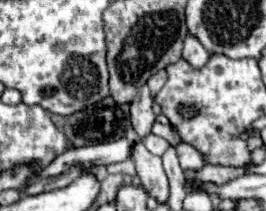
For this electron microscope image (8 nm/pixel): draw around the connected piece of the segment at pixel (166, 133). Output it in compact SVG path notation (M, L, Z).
M154 123L152 133L164 137L171 146L176 146L181 142L180 136L171 125L160 125L160 123Z

